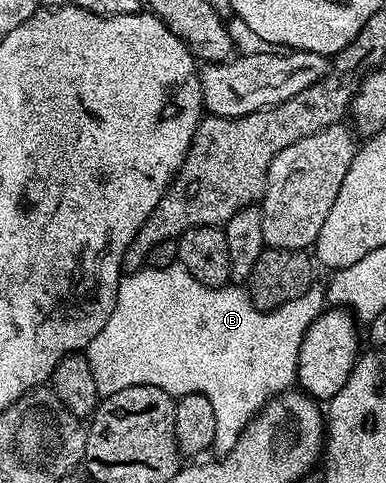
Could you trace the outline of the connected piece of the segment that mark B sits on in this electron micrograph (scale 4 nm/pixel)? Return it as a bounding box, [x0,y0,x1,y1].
[86,264,325,456]

